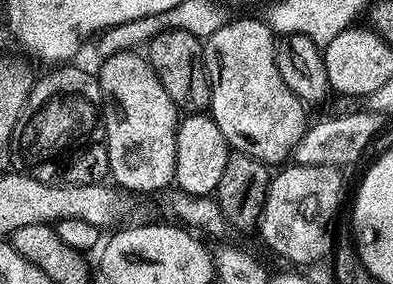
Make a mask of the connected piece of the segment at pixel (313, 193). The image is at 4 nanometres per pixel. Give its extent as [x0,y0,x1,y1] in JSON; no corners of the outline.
[257,164,343,266]

